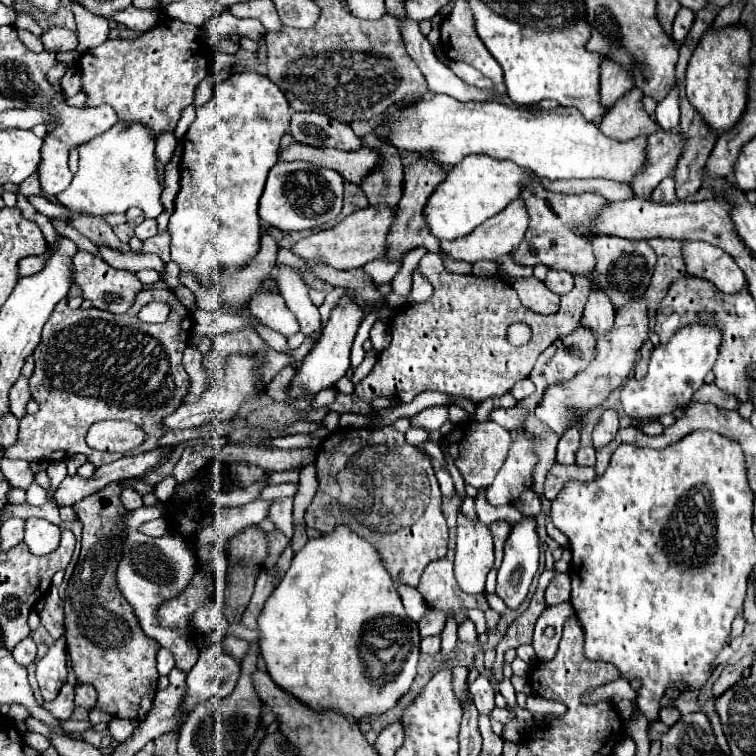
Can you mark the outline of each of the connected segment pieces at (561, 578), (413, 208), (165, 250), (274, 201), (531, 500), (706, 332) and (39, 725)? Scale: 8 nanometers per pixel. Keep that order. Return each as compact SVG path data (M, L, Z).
M555 572L551 584L545 590L545 600L549 606L561 604L571 596L571 578L567 572Z
M419 158L419 162L411 162L409 166L405 166L405 184L403 184L403 198L399 202L399 210L395 212L395 222L391 224L391 234L387 238L387 244L391 246L391 250L387 250L385 258L389 260L399 260L403 258L409 250L413 248L427 248L429 252L439 252L439 240L429 232L425 220L423 220L423 208L431 196L431 192L437 188L437 184L445 178L445 168L437 162Z
M169 230L149 238L147 242L143 242L143 252L153 252L157 254L163 262L169 262L169 244L171 244L171 236L169 236Z
M277 162L259 200L259 218L283 232L299 232L335 220L343 208L343 176L311 162Z
M525 490L523 496L519 496L519 502L513 502L517 510L521 510L526 516L537 516L541 512L541 502L539 496L533 490Z
M685 326L667 344L657 346L649 360L649 372L643 380L627 380L621 390L621 406L627 416L635 420L659 418L663 414L673 414L677 408L685 408L693 394L703 386L705 374L713 368L719 342L719 326Z
M30 717L25 720L25 724L27 724L27 728L30 732L40 733L47 738L51 737L51 729L41 721Z

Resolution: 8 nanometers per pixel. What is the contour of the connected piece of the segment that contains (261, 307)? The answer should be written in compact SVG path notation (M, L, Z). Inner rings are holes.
M259 290L249 302L249 310L265 326L269 326L271 330L275 330L283 336L293 336L299 332L299 322L295 318L295 314L291 314L291 310L287 310L283 296L277 292Z

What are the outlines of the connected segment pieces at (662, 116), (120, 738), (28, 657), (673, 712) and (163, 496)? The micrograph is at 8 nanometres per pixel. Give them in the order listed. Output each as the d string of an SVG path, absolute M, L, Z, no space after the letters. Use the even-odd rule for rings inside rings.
M673 88L671 94L657 104L655 120L665 130L679 126L679 96L677 96L677 88Z
M111 718L109 722L109 732L117 742L125 742L135 728L137 728L135 722L123 722L123 718Z
M25 638L13 648L11 654L21 666L29 666L35 660L35 656L37 656L37 646L35 646L35 642L31 638Z
M665 706L661 712L659 712L659 720L665 724L665 726L673 726L677 720L679 720L679 710L675 706Z
M174 477L166 478L154 486L154 494L160 501L166 502L170 500L176 485L177 481Z

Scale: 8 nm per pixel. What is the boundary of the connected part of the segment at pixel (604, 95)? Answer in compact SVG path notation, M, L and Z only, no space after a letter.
M603 58L603 64L601 64L601 104L611 108L631 88L633 88L631 78L627 78L627 72L623 70L623 66L617 66L617 62Z

